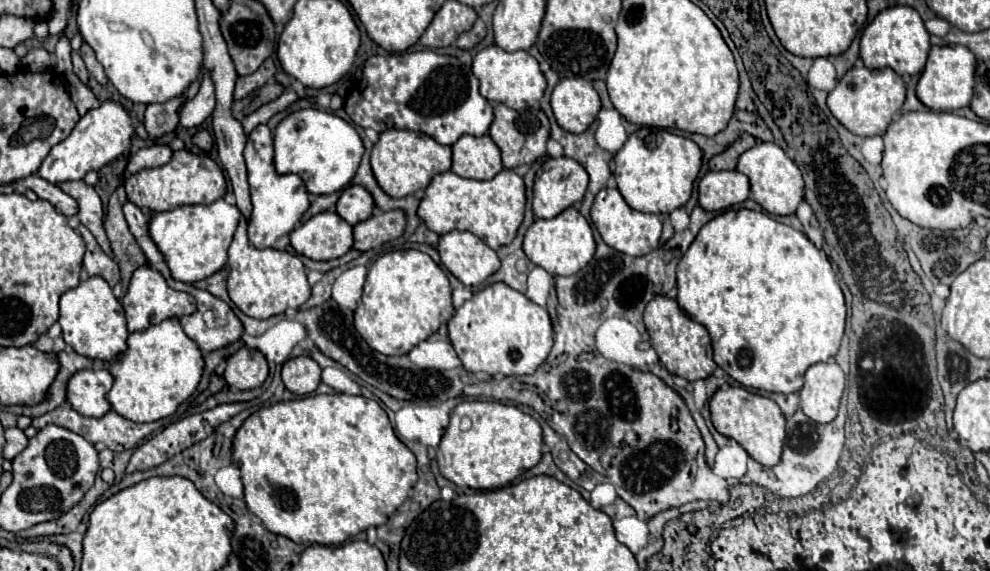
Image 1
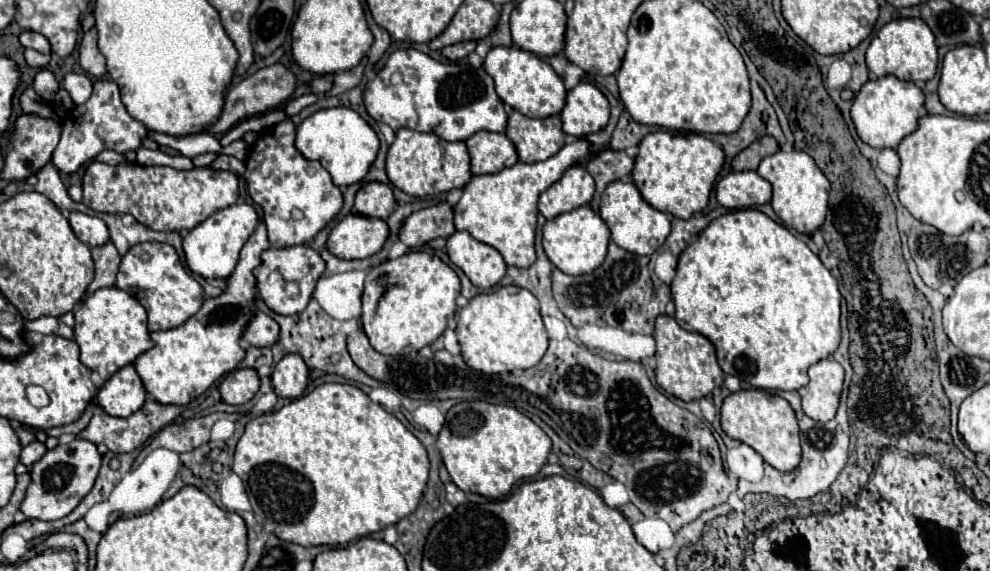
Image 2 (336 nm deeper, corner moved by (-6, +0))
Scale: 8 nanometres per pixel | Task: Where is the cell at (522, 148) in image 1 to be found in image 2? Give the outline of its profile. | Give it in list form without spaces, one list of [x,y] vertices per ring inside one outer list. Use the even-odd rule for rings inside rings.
[[[512,112],[508,116],[506,136],[514,142],[518,158],[528,164],[554,156],[566,144],[560,116],[528,118]]]

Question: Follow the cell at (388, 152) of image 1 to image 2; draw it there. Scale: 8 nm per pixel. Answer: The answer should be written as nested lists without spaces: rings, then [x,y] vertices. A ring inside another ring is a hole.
[[[400,128],[396,132],[396,140],[386,158],[386,172],[390,182],[410,196],[434,196],[454,188],[464,188],[472,178],[470,156],[464,142],[448,142],[436,134],[408,128]]]

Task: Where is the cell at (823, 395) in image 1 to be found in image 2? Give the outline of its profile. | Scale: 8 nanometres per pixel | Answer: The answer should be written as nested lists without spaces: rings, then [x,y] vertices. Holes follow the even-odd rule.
[[[824,358],[810,366],[808,376],[810,382],[802,392],[802,410],[812,420],[828,422],[838,410],[844,368],[834,358]]]

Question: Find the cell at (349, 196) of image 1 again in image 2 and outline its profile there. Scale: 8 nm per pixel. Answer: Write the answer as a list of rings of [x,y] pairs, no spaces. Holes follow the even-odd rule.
[[[366,182],[358,190],[354,206],[362,216],[374,216],[374,218],[386,220],[396,208],[396,198],[388,184]]]

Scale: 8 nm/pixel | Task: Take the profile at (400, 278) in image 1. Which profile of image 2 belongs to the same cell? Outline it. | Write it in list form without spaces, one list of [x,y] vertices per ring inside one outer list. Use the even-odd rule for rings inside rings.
[[[408,252],[372,268],[366,274],[362,294],[362,324],[372,348],[380,354],[406,356],[430,346],[454,318],[458,294],[458,274],[428,252]]]

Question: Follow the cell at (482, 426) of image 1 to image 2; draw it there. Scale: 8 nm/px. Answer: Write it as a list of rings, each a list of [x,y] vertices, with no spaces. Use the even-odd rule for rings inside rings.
[[[484,400],[458,402],[448,414],[438,434],[436,448],[452,482],[462,492],[476,492],[486,498],[504,498],[516,482],[532,478],[546,464],[552,442],[546,432],[512,406]]]

